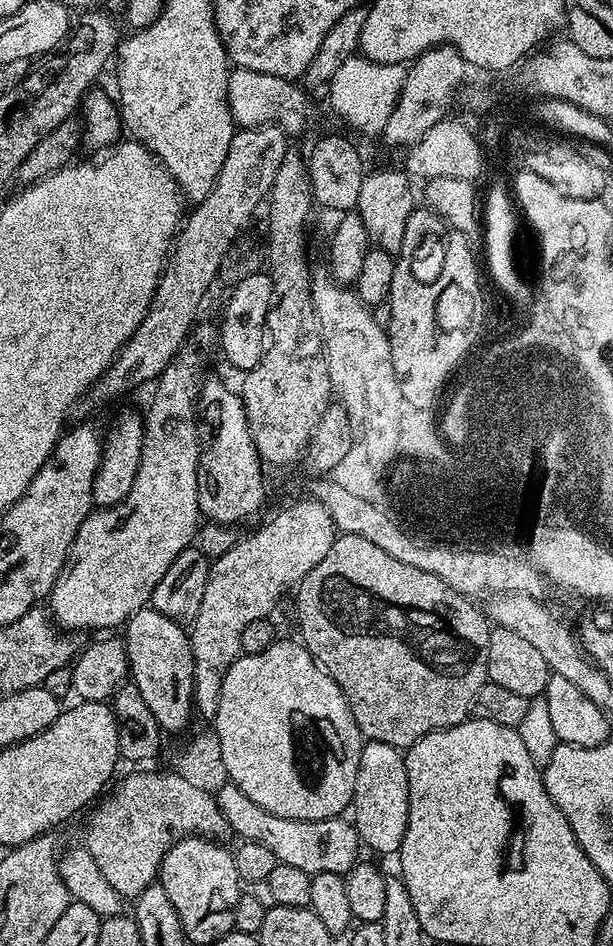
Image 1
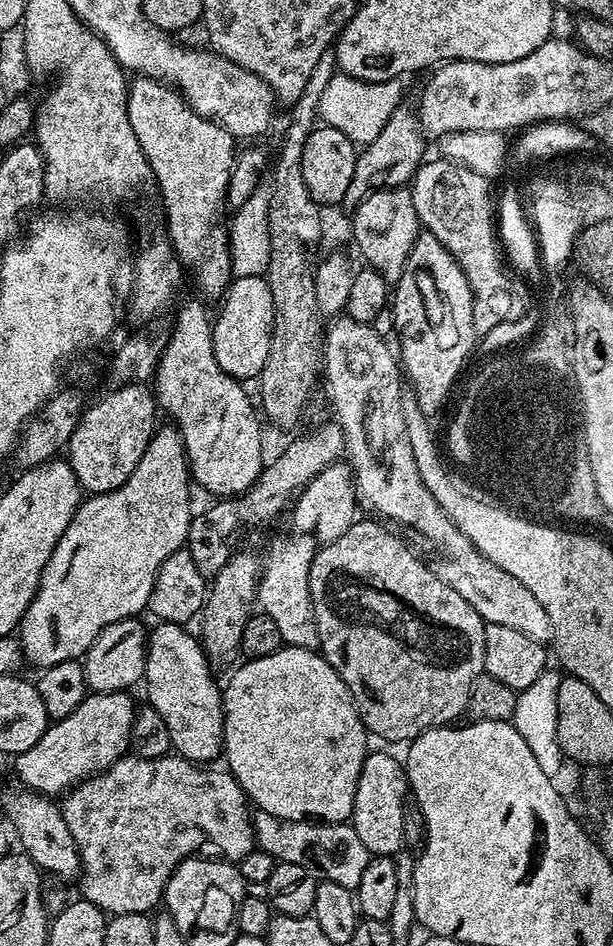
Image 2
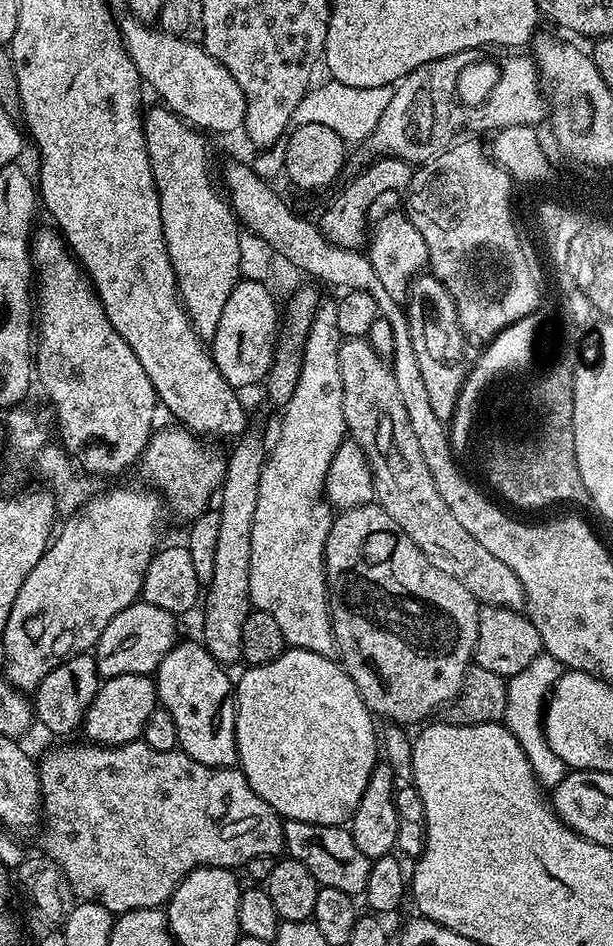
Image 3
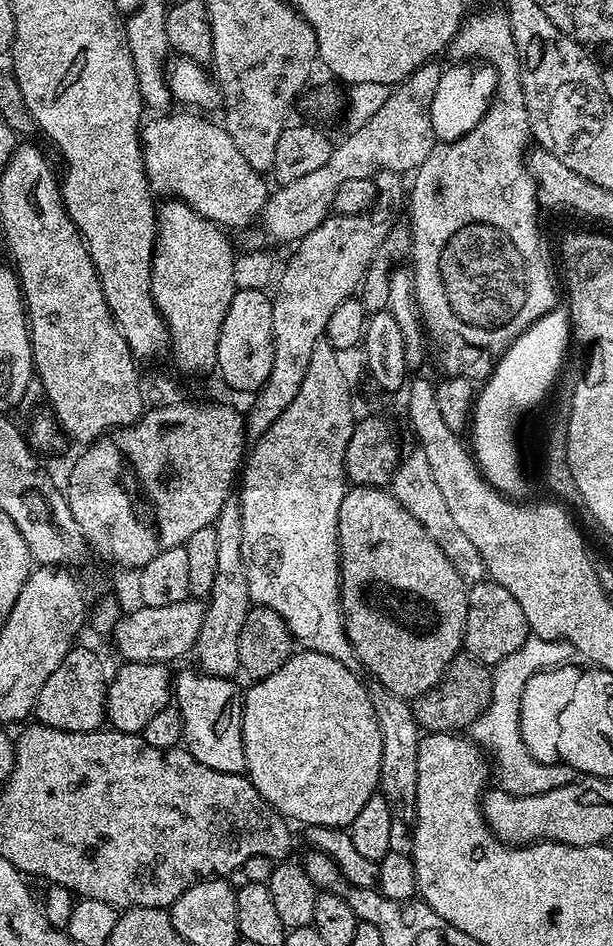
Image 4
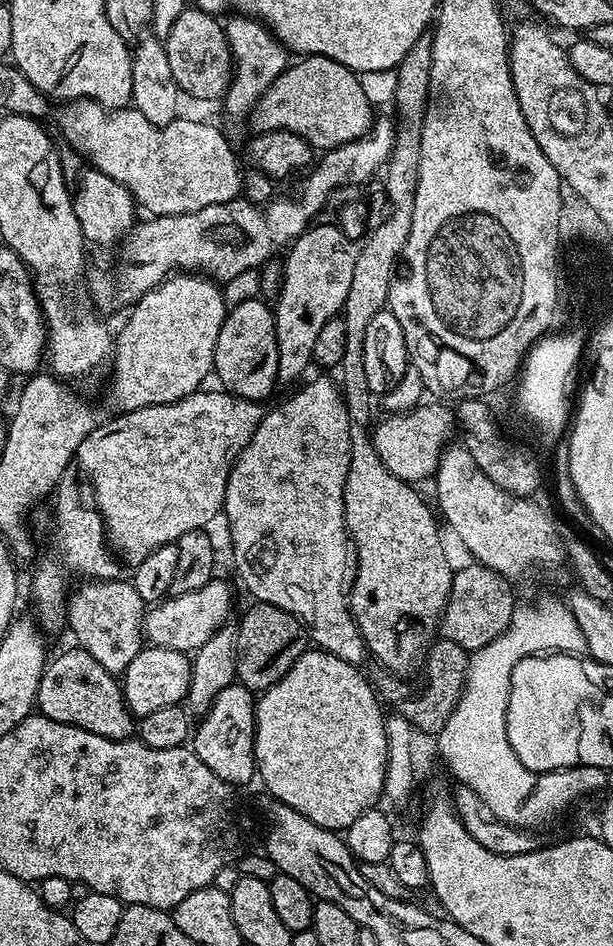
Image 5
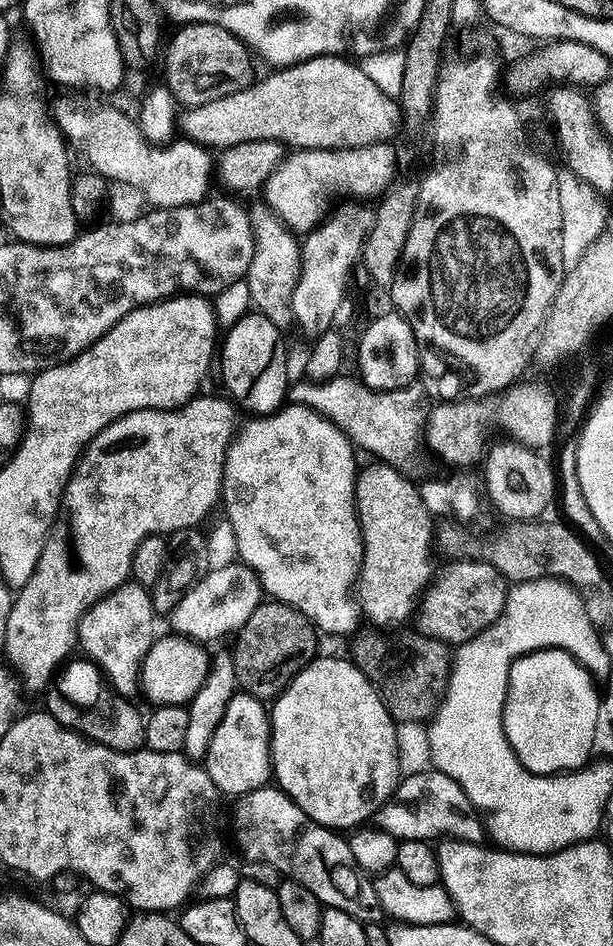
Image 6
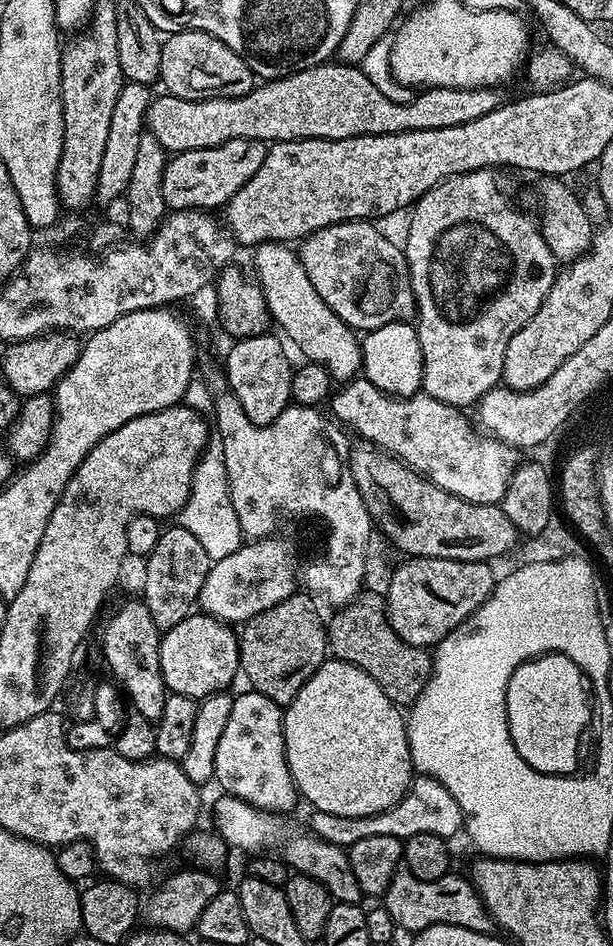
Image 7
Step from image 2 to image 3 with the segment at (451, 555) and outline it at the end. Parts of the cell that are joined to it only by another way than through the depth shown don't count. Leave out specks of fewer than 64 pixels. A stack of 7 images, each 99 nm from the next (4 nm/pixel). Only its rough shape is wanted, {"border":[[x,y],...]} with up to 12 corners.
{"border":[[341,343],[344,421],[375,503],[481,605],[518,574],[438,492],[385,357]]}

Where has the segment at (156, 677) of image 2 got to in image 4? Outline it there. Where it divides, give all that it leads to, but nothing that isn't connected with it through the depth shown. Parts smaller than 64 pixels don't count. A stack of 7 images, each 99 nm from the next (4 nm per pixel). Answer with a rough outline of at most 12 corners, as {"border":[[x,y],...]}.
{"border":[[195,667],[174,676],[186,751],[245,771],[244,692]]}

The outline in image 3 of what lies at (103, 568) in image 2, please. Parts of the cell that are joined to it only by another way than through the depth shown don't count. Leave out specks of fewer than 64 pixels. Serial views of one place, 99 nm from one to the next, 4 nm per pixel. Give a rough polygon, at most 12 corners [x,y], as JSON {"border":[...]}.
{"border":[[93,495],[26,574],[2,674],[31,693],[141,599],[162,497]]}

